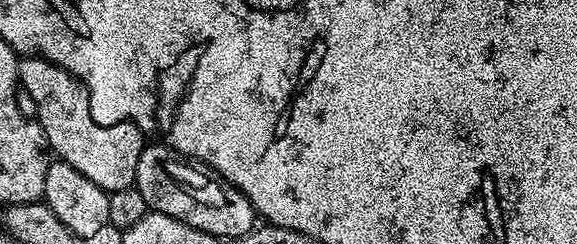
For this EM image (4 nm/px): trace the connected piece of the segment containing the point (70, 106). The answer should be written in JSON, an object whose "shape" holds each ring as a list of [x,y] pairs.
{"shape":[[[28,56],[18,61],[19,85],[38,107],[36,119],[44,130],[49,151],[57,159],[80,170],[84,178],[96,182],[106,192],[135,187],[136,166],[144,147],[144,134],[130,120],[100,126],[92,118],[88,90],[68,70],[43,56]]]}

